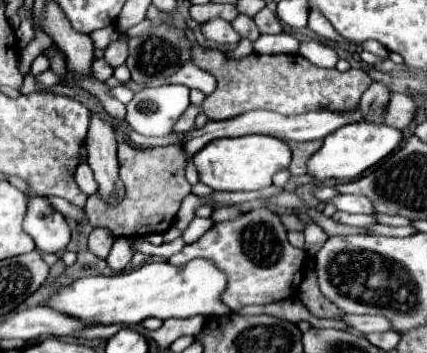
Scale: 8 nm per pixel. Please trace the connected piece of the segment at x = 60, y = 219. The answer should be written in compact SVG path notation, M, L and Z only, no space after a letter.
M40 196L28 200L22 228L26 234L32 236L36 248L42 252L62 252L70 242L70 226L66 218Z

